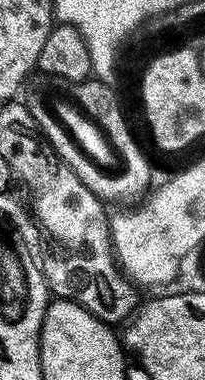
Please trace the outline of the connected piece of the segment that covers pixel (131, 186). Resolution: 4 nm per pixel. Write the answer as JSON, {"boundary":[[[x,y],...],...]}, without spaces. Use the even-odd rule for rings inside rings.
{"boundary":[[[93,78],[78,80],[72,85],[72,88],[74,102],[77,104],[85,104],[86,114],[105,131],[106,138],[113,143],[114,150],[121,155],[121,173],[115,176],[111,172],[104,172],[104,170],[73,141],[72,134],[61,125],[60,118],[45,105],[44,98],[37,96],[33,101],[28,101],[27,107],[35,128],[38,128],[38,130],[45,135],[45,138],[43,137],[44,143],[48,145],[53,152],[54,150],[57,151],[56,159],[65,163],[67,167],[73,170],[78,178],[102,201],[109,202],[109,200],[117,200],[120,196],[144,197],[147,189],[152,185],[151,166],[144,154],[141,153],[140,146],[133,141],[132,134],[125,129],[124,118],[121,116],[113,116],[117,112],[117,96],[109,89],[112,87],[110,87],[108,83]]]}

